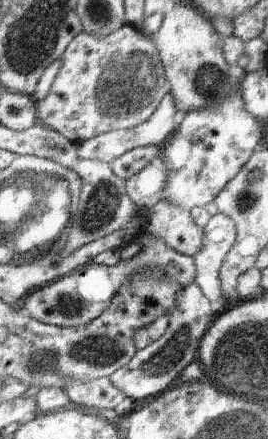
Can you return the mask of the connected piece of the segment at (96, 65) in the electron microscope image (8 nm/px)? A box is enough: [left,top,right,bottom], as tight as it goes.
[36,23,168,145]

